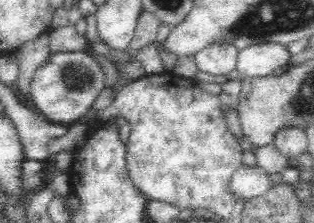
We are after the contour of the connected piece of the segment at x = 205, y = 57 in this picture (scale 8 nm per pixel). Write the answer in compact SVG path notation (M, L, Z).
M213 44L196 53L194 58L198 71L211 76L227 76L234 70L239 52L231 44Z

